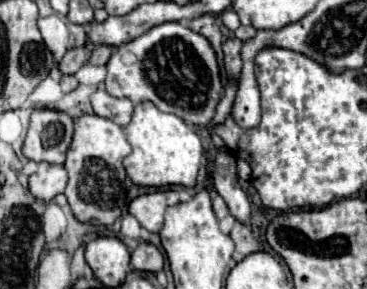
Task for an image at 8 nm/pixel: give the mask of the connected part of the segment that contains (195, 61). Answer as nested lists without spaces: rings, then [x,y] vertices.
[[[180,22],[150,28],[146,36],[120,44],[108,60],[106,92],[130,98],[134,104],[150,100],[162,112],[180,116],[188,124],[208,126],[220,102],[222,82],[210,42]]]

